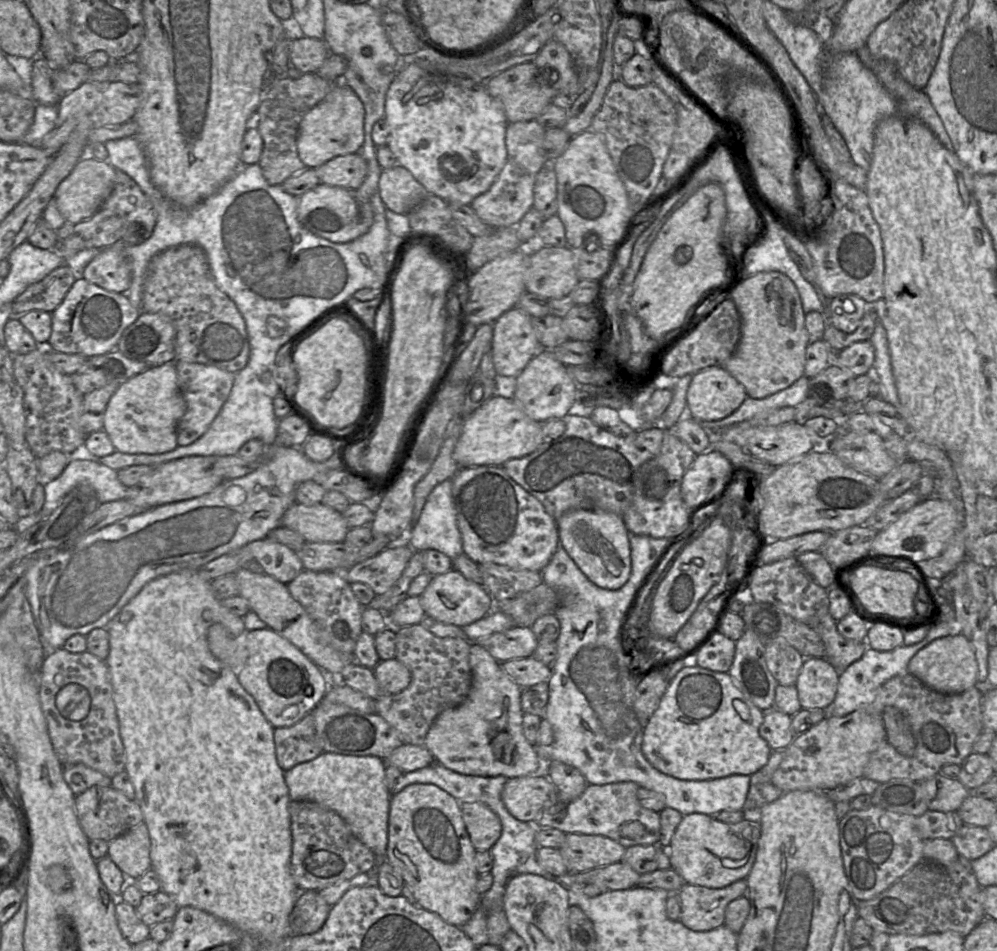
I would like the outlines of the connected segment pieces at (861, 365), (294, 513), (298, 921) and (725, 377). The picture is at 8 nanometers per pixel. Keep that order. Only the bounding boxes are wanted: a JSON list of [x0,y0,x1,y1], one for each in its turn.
[[833,340,875,377],[282,502,349,542],[289,891,331,935],[685,366,747,421]]

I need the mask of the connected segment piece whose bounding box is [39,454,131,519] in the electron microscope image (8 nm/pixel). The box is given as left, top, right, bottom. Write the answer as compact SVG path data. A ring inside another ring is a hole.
M85 454L73 455L65 469L56 479L44 485L45 501L39 515L42 519L47 518L59 506L66 494L82 483L90 484L96 491L100 504L121 499L128 499L128 489L118 479L117 471L98 462L97 459Z

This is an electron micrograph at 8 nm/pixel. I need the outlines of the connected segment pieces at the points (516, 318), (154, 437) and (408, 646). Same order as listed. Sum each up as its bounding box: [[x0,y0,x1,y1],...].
[[491,308,540,377],[103,362,186,454],[375,623,472,746]]

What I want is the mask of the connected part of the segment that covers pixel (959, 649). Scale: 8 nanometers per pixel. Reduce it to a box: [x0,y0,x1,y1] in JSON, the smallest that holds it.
[908,634,978,694]

